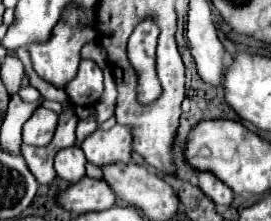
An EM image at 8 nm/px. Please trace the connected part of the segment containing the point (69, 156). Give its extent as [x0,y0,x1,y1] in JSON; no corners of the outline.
[55,146,85,184]

